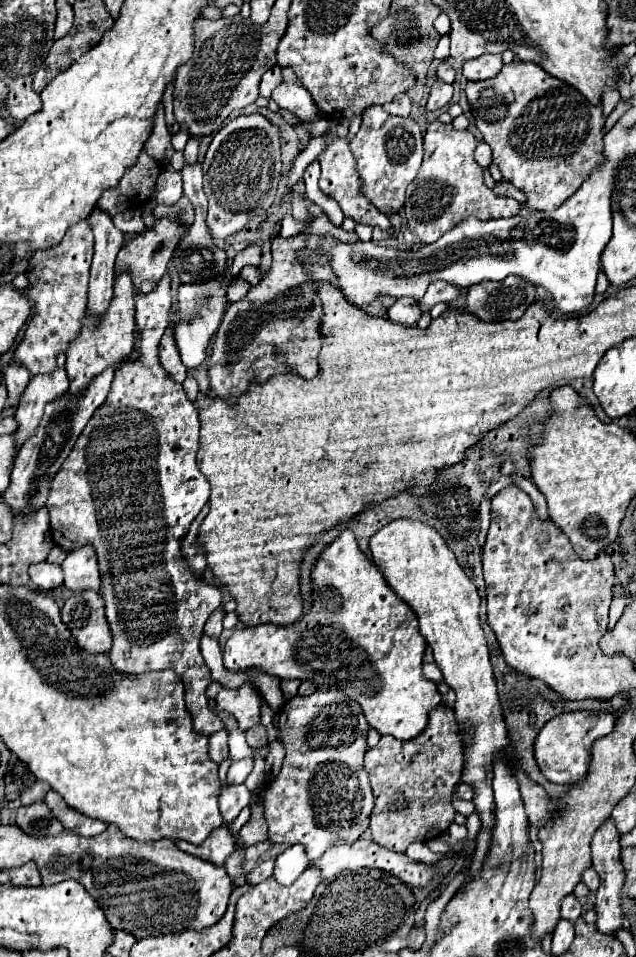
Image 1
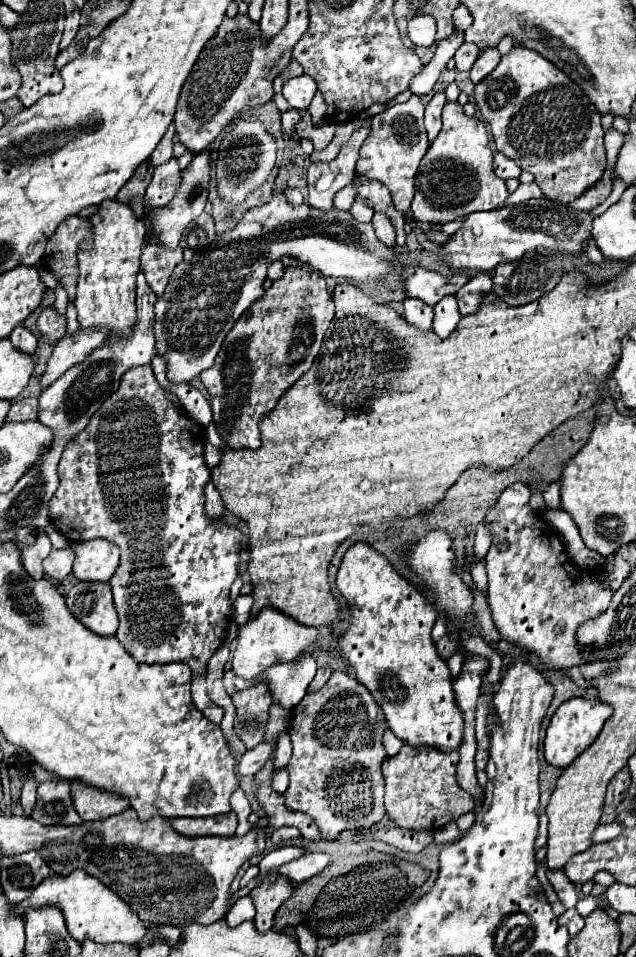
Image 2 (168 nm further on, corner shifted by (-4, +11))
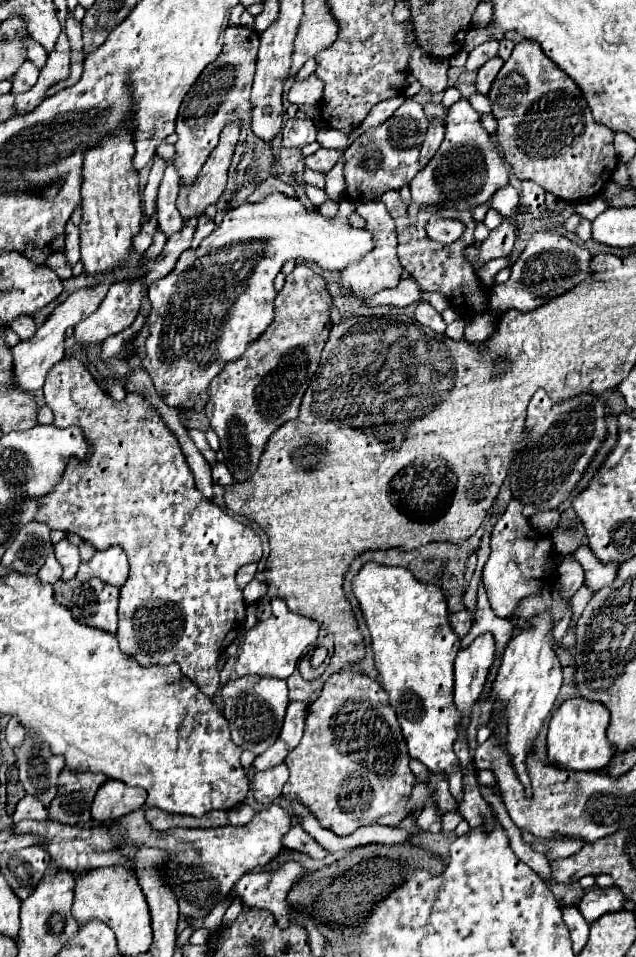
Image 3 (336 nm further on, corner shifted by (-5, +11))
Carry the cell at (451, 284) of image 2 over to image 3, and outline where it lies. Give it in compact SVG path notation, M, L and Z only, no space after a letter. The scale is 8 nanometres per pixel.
M404 278L396 288L390 290L382 290L378 294L374 294L372 298L366 300L368 306L408 306L412 302L420 300L420 288L418 284L414 284L414 278Z

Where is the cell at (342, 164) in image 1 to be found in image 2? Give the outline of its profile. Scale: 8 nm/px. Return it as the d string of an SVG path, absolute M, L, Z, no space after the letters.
M355 174L353 178L353 188L355 188L355 198L363 198L367 206L371 206L375 212L383 212L397 234L397 244L405 244L405 232L403 232L403 216L393 208L393 200L389 196L389 190L379 182L379 180L369 180L361 174Z

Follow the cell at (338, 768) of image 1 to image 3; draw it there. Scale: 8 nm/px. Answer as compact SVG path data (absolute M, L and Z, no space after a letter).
M356 670L334 674L324 684L320 698L308 708L304 736L286 758L286 766L290 770L290 778L284 786L284 796L298 800L318 818L322 828L332 830L336 836L348 836L356 828L368 824L398 826L412 812L408 798L416 778L410 770L410 754L396 712L390 706L384 688Z

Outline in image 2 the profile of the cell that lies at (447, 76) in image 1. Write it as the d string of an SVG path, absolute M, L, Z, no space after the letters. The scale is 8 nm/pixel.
M467 42L461 44L459 50L453 56L453 60L457 64L457 70L471 70L477 54L479 54L479 48L475 44L467 44Z

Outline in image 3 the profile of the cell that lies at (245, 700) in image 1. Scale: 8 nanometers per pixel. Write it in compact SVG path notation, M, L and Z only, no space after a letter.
M242 676L236 680L228 680L220 688L220 696L224 702L224 718L230 722L232 740L242 750L262 754L278 740L284 714L286 714L286 706L290 702L286 680L262 678L262 676Z

